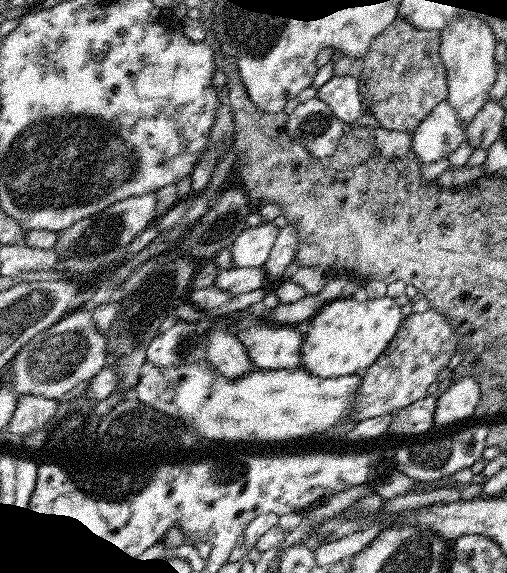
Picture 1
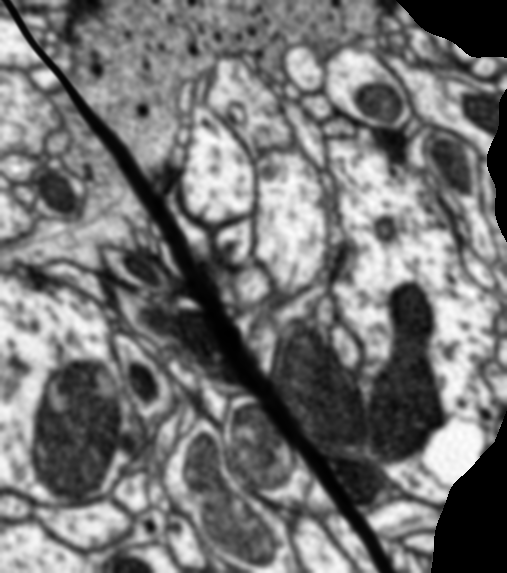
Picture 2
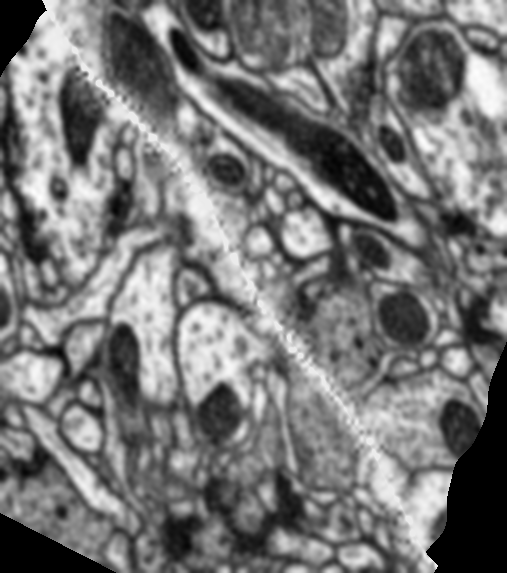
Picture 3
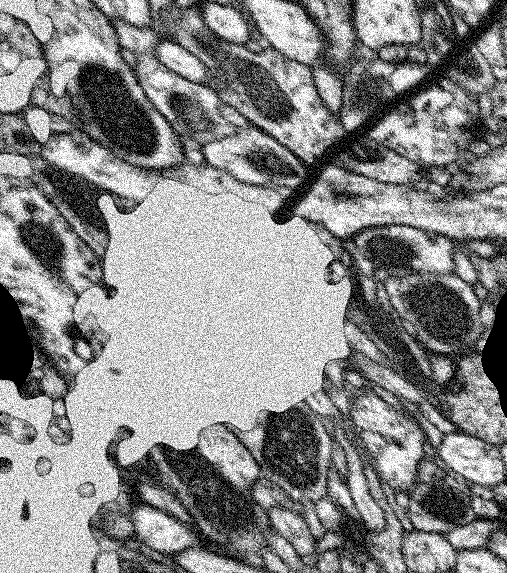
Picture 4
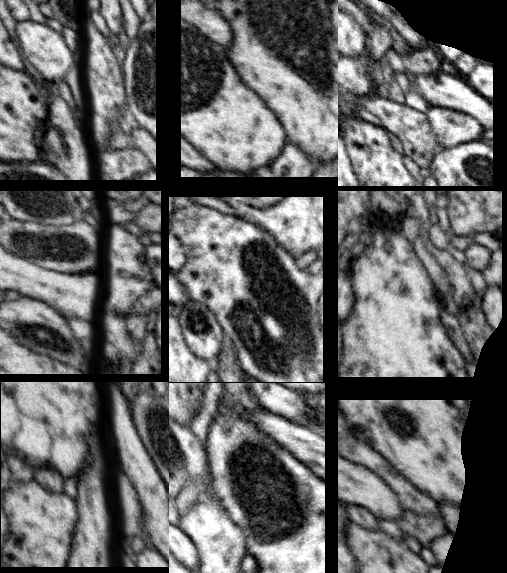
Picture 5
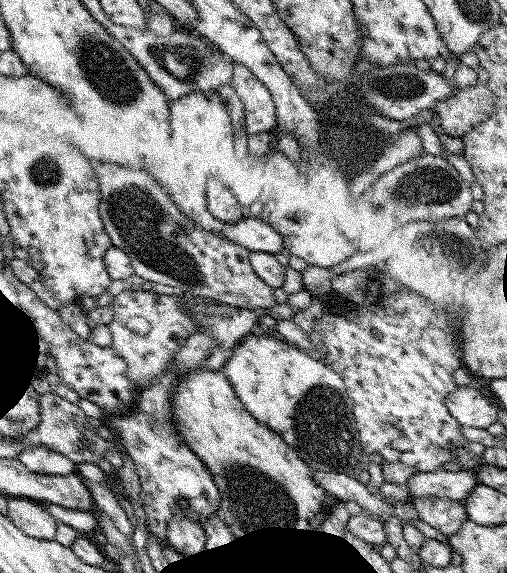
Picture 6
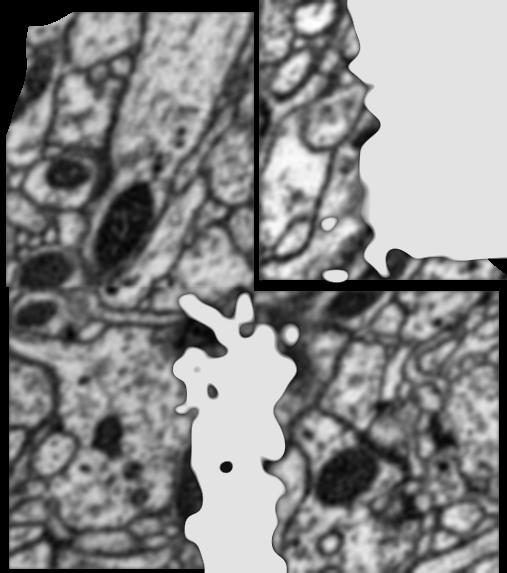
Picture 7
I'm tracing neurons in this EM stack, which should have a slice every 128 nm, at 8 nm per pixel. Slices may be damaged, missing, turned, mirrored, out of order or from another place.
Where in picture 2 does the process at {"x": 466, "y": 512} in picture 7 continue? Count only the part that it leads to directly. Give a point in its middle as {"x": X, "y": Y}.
{"x": 454, "y": 163}

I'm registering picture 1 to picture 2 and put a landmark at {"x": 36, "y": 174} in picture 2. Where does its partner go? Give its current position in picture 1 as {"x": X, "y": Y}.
{"x": 331, "y": 105}

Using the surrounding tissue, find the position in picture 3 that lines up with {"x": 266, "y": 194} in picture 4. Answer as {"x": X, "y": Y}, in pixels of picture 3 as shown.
{"x": 286, "y": 116}

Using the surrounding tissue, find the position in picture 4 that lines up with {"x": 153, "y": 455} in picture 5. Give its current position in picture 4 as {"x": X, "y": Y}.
{"x": 262, "y": 135}

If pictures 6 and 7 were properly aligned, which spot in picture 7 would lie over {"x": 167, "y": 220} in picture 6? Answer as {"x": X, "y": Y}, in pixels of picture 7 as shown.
{"x": 357, "y": 256}

